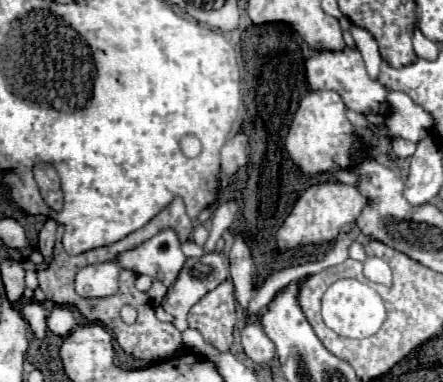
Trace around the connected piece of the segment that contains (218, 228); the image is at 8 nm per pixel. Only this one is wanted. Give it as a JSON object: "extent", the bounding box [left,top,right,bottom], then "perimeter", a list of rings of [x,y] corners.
{"extent":[204,202,238,252],"perimeter":[[[224,202],[224,204],[220,204],[220,206],[216,208],[216,212],[214,212],[214,216],[212,216],[210,236],[208,236],[206,244],[204,244],[204,250],[206,250],[206,252],[214,252],[214,250],[216,250],[216,242],[220,240],[222,232],[232,224],[236,210],[238,210],[238,204],[236,204],[236,202]]]}

